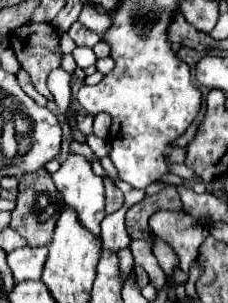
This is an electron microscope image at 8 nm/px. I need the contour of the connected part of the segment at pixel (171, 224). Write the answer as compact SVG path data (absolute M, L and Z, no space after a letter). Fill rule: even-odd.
M157 211L149 219L149 227L153 233L169 243L177 257L181 271L189 277L191 265L197 259L197 249L207 237L207 225L189 213L171 213L171 211Z

